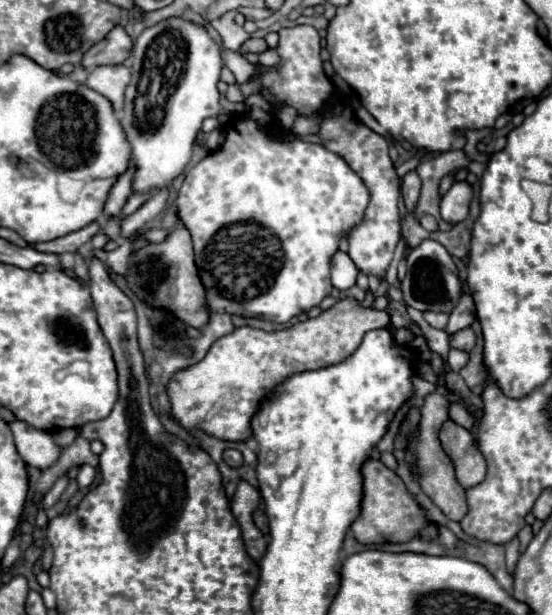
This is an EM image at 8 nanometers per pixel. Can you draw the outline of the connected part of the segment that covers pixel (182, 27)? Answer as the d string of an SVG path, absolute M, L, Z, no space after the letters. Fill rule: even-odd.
M167 18L135 40L133 46L131 84L125 92L125 108L119 116L127 140L133 148L135 192L157 190L177 178L187 162L201 122L207 116L229 114L221 106L217 92L219 74L223 68L219 44L211 38L203 24L183 18ZM145 78L145 84L141 82Z

